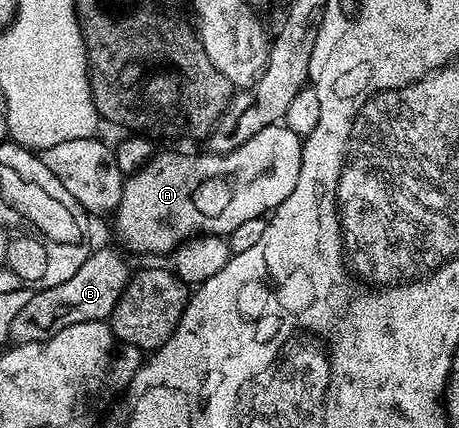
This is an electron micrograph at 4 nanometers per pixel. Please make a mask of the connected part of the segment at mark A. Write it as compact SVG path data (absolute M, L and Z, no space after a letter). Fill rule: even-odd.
M277 125L262 129L262 133L254 133L254 137L250 137L250 141L246 141L246 145L238 145L238 149L234 149L225 155L214 155L211 153L203 153L204 155L179 155L176 151L168 151L165 155L160 153L153 154L152 158L144 163L139 169L131 172L123 180L124 188L121 191L120 204L115 209L114 218L116 218L116 235L120 238L120 243L124 247L129 247L132 251L149 251L152 255L164 255L172 253L189 237L214 235L227 237L231 235L234 229L238 229L238 225L242 225L245 221L254 221L255 219L263 219L269 213L275 211L278 205L282 205L282 201L286 201L286 197L290 197L290 193L294 193L294 185L298 185L298 173L302 169L302 149L304 144L302 137L298 133L294 133L289 127Z

